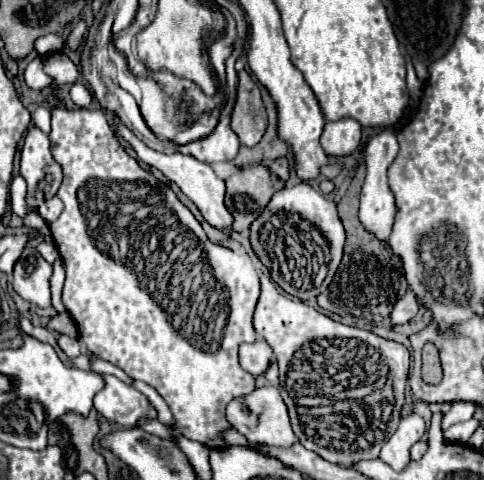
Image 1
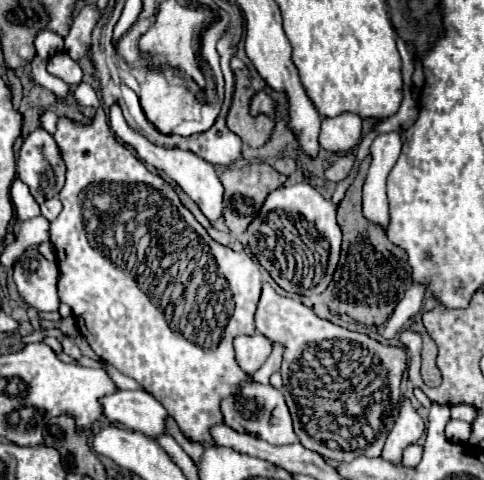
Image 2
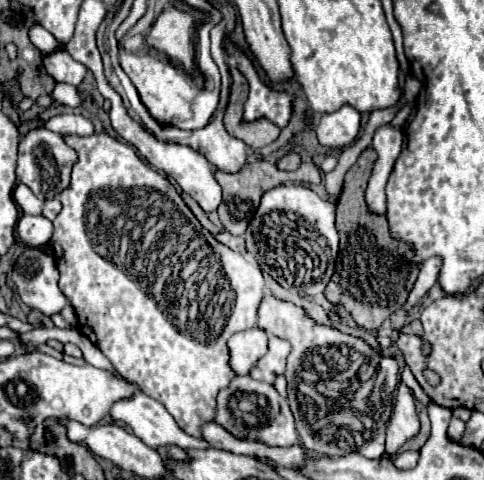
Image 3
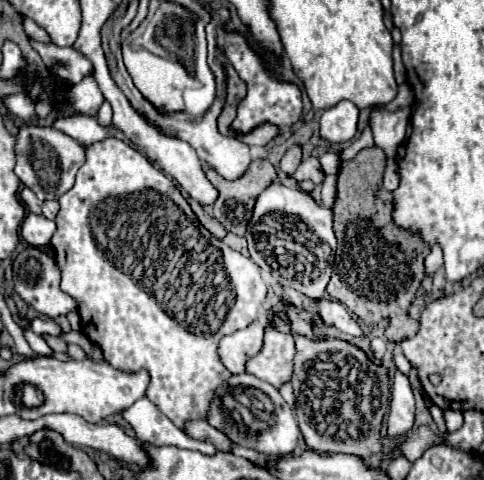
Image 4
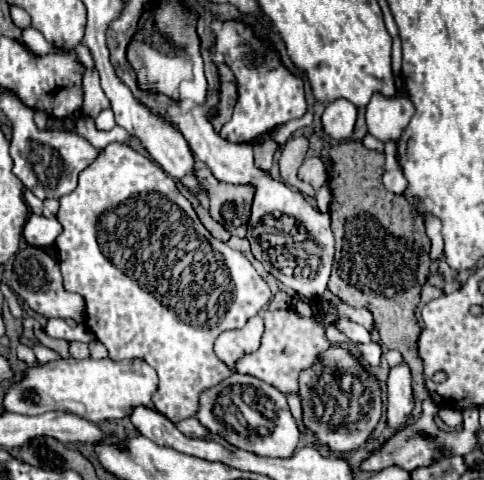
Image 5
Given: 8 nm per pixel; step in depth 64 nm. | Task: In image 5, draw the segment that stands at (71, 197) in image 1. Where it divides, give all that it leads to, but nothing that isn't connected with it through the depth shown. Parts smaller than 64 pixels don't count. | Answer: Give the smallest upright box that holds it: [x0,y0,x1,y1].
[54,142,270,424]

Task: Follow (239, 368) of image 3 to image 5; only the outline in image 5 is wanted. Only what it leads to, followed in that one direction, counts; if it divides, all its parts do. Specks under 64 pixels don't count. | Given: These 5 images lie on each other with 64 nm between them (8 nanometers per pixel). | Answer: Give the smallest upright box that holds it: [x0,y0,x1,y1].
[214,316,264,370]

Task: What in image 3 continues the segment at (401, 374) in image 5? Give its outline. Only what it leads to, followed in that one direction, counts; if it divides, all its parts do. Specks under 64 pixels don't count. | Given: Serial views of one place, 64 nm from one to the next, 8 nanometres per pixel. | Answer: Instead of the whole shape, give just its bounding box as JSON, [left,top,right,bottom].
[386,384,420,456]

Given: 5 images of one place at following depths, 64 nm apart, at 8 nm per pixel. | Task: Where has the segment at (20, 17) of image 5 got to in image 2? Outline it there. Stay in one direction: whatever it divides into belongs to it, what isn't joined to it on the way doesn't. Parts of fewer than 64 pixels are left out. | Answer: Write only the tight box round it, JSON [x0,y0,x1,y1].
[34,30,64,60]

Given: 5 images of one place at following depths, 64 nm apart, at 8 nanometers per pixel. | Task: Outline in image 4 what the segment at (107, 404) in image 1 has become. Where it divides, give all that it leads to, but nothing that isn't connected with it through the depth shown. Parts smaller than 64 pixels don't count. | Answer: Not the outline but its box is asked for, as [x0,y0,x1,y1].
[120,396,216,454]

